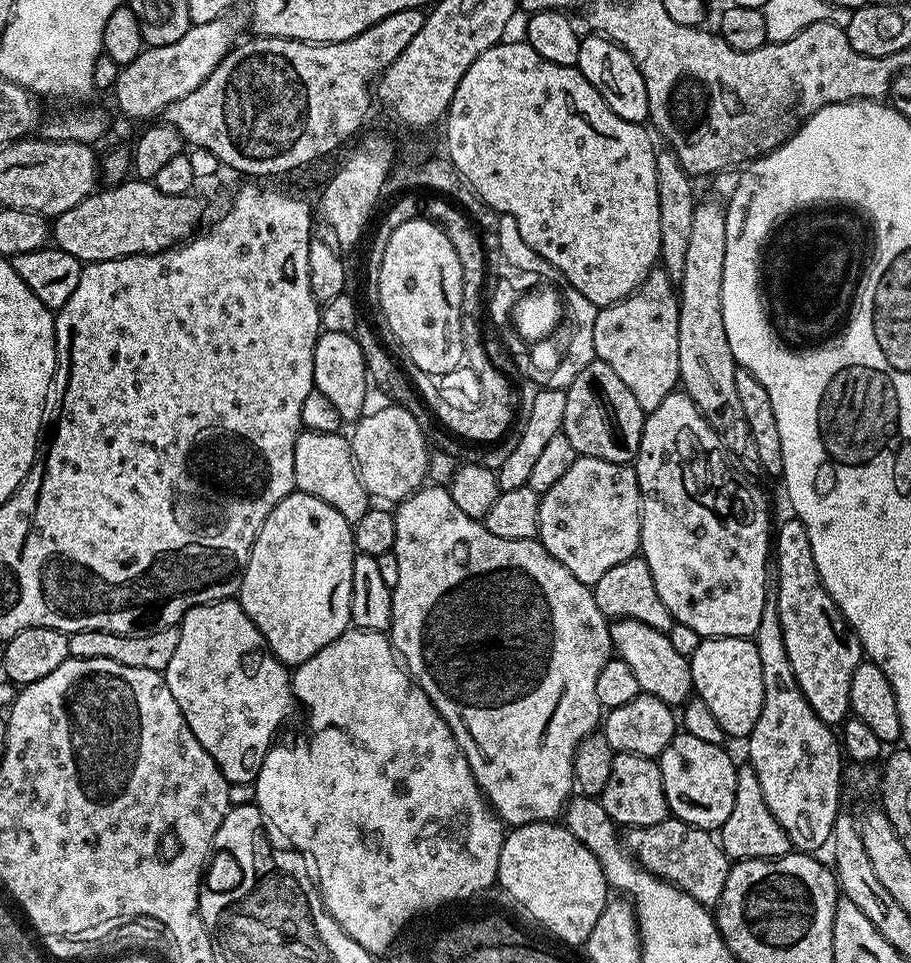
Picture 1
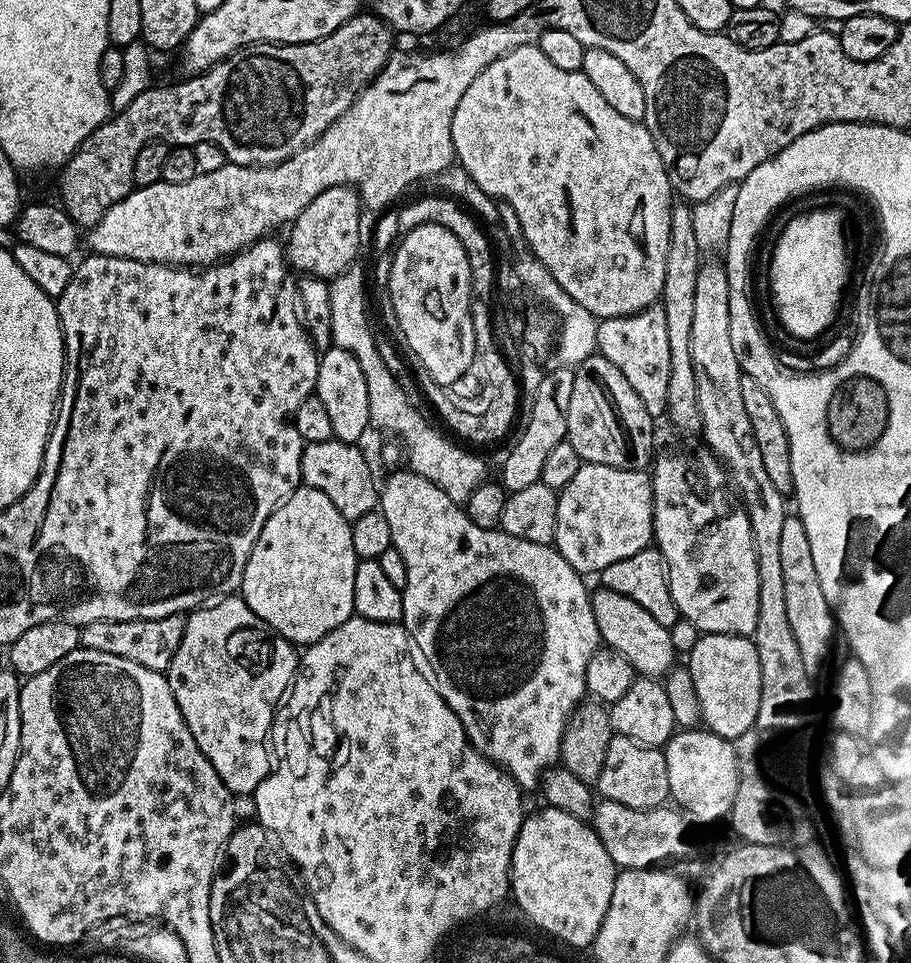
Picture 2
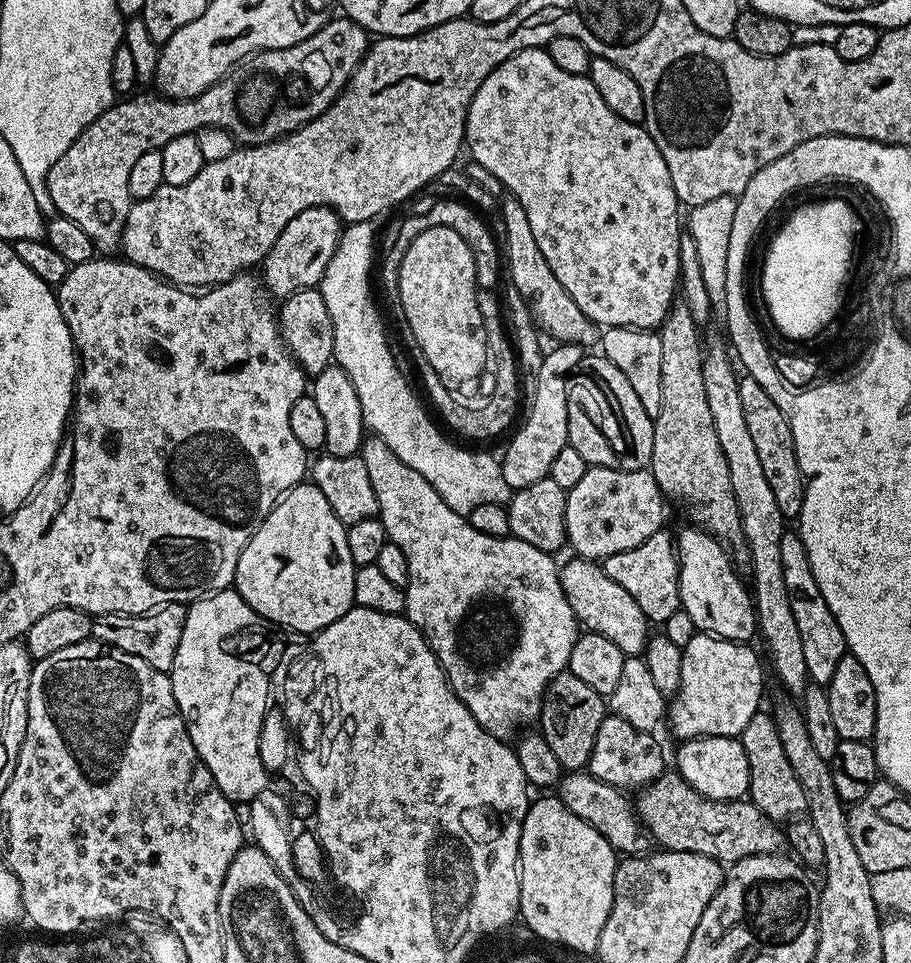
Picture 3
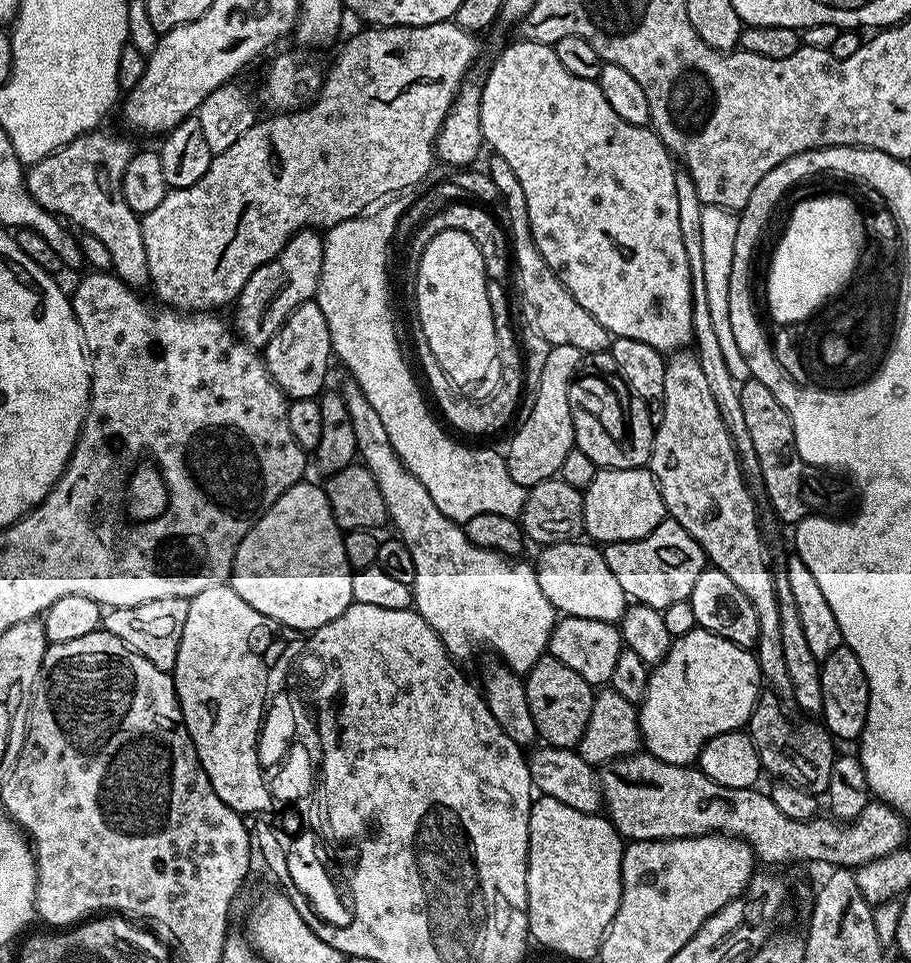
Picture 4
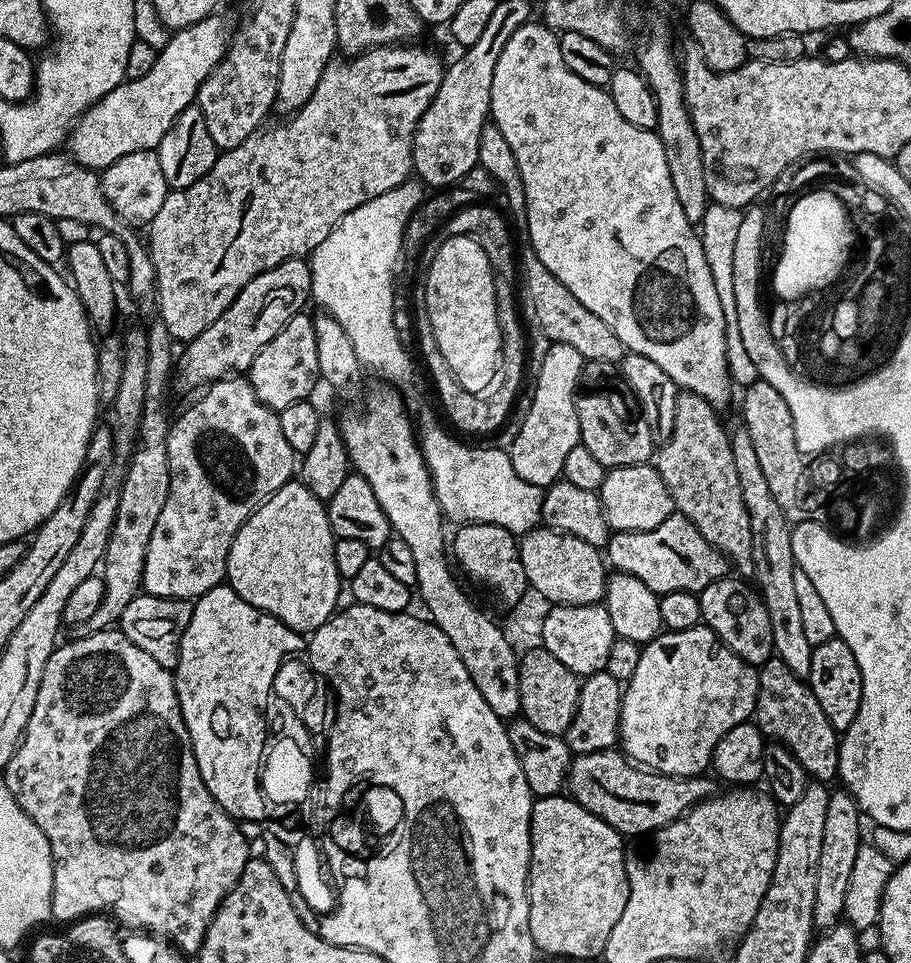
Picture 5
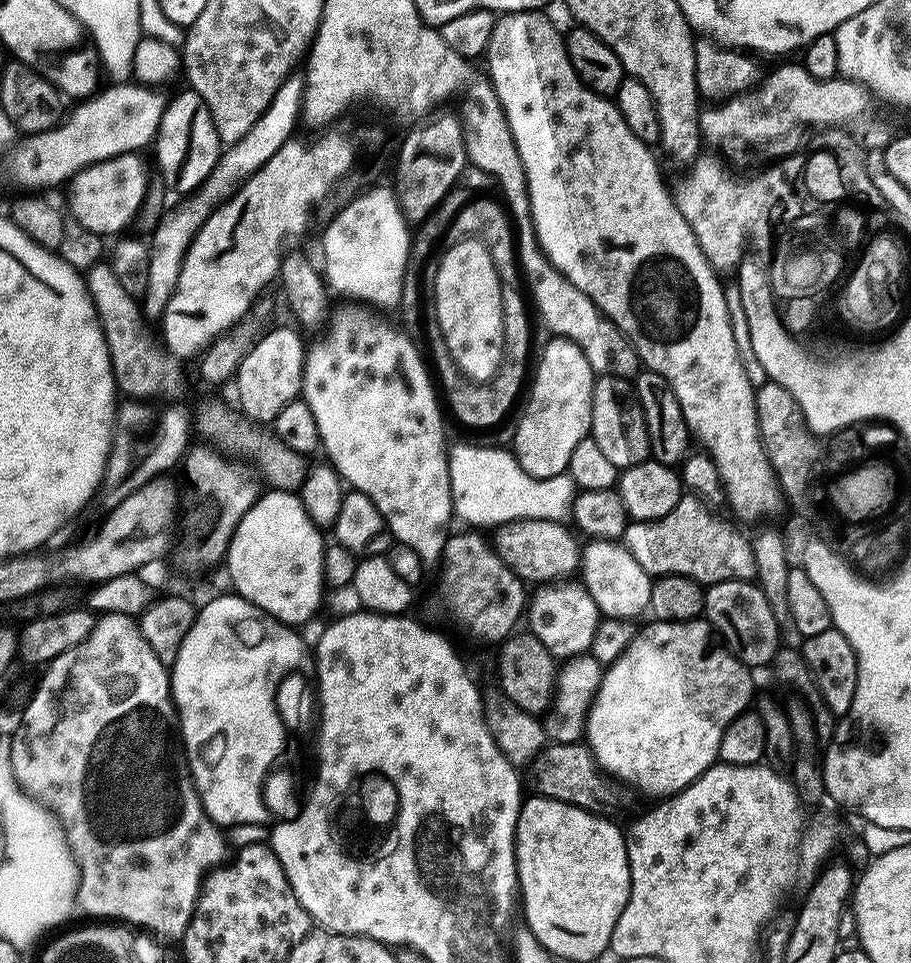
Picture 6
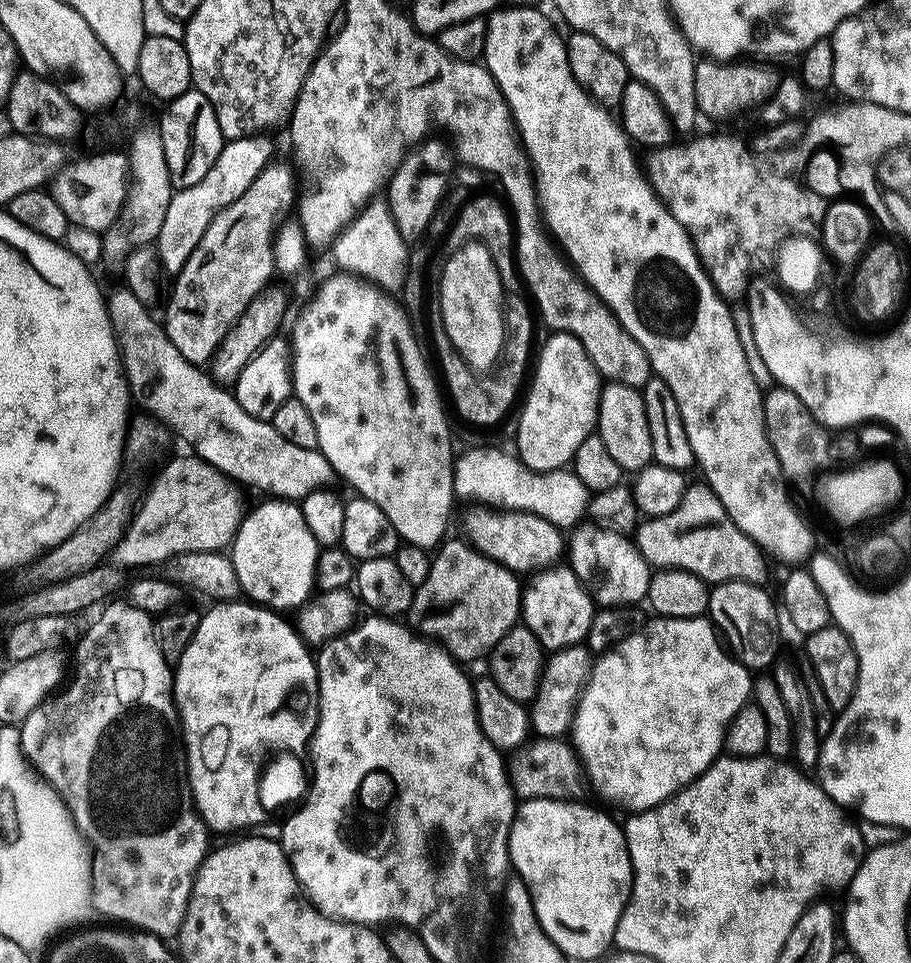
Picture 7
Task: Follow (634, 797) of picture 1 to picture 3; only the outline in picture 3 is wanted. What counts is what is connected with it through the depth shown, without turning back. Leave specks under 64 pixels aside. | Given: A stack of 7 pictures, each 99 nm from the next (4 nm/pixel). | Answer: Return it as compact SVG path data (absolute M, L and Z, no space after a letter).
M605 715L602 726L598 726L598 738L594 738L594 750L586 771L594 778L621 790L639 790L646 784L653 784L666 771L664 748L650 732L639 732L626 722L626 718Z

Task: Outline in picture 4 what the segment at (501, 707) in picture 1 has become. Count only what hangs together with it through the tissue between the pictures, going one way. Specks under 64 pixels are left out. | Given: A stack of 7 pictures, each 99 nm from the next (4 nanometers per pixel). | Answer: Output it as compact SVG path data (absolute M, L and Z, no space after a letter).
M348 382L348 385L342 388L342 395L346 402L346 410L350 410L350 422L354 425L354 442L356 443L359 459L364 467L370 470L370 474L374 474L374 478L378 482L378 490L382 490L382 498L386 502L386 510L388 511L391 527L396 527L395 535L404 543L406 550L410 550L410 558L414 558L414 582L410 587L415 612L438 634L438 638L446 646L446 650L452 655L453 660L465 662L464 660L470 659L479 648L489 648L490 651L497 652L500 655L497 657L507 664L513 672L527 674L534 666L534 662L538 662L540 657L548 652L548 639L552 637L552 628L558 619L556 609L548 601L546 594L542 594L542 586L538 586L535 567L531 563L523 564L523 559L509 558L501 553L492 551L491 548L483 548L474 542L470 542L467 531L457 524L455 520L446 518L446 514L442 514L442 510L438 510L438 506L434 506L434 498L430 498L430 493L426 491L426 486L422 486L422 482L418 482L418 478L414 478L414 474L410 474L408 467L398 458L394 446L390 446L390 438L387 436L381 420L378 419L374 406L370 406L370 402L366 402L366 394L362 394L362 390L355 382Z

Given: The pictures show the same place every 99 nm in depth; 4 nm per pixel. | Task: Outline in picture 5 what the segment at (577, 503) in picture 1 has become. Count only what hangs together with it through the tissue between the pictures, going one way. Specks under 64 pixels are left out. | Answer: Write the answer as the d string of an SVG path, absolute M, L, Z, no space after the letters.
M651 463L607 469L598 495L609 529L617 532L654 530L674 511L670 490Z

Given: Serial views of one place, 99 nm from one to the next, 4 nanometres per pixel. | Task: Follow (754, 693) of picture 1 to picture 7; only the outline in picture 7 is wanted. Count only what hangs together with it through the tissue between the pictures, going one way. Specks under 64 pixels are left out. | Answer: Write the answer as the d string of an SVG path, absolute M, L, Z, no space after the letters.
M704 616L694 618L652 618L652 621L641 630L633 630L629 636L620 641L619 644L608 648L595 657L591 665L587 679L580 689L579 699L575 702L574 715L570 723L571 747L574 749L580 764L583 775L592 783L592 788L608 804L613 804L616 808L625 808L625 813L639 814L645 812L647 808L658 806L664 800L679 792L680 789L697 780L712 761L721 755L724 748L724 731L728 728L728 723L738 714L738 710L743 704L749 703L752 695L753 677L749 669L745 668L731 651L726 650L718 635L711 619Z

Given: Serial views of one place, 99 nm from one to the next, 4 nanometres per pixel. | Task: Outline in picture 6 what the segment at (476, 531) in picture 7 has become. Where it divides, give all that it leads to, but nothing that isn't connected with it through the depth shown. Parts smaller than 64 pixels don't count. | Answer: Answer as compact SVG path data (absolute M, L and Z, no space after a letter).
M515 520L509 524L499 525L495 529L494 547L496 553L510 566L515 576L533 585L543 586L549 582L560 582L571 572L580 567L581 545L564 529L563 523L555 520Z

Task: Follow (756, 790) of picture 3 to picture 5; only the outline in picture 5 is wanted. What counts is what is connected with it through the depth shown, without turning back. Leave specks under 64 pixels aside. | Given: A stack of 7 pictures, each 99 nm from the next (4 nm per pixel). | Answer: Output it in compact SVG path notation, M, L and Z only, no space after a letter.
M773 654L771 658L764 664L759 665L758 668L758 694L756 695L756 703L758 705L759 715L764 715L764 720L777 732L779 739L783 741L787 747L791 748L792 753L796 756L796 760L800 763L809 774L816 774L816 772L832 772L835 773L840 767L840 749L838 747L838 733L834 726L830 726L830 718L826 718L826 714L822 714L822 706L818 706L818 698L814 698L812 689L808 687L807 683L801 677L794 674L794 670L790 670L790 666L786 666L786 662L782 662L782 658Z

